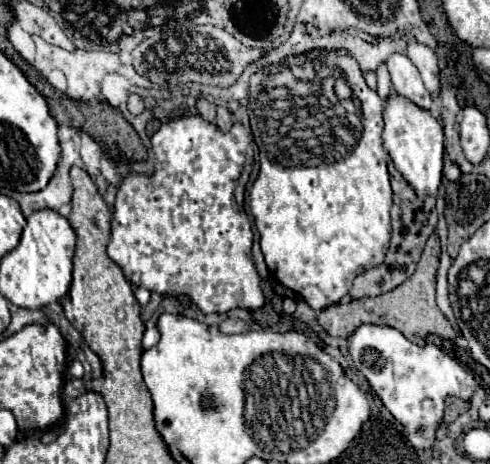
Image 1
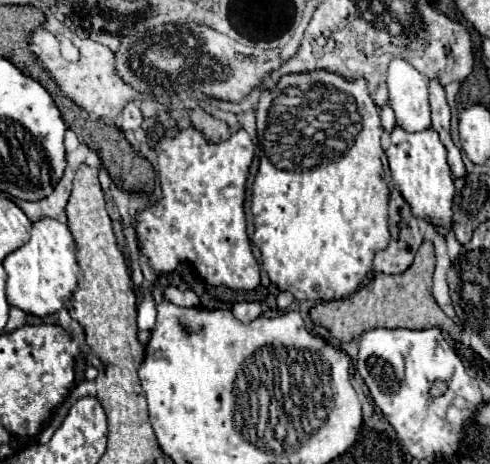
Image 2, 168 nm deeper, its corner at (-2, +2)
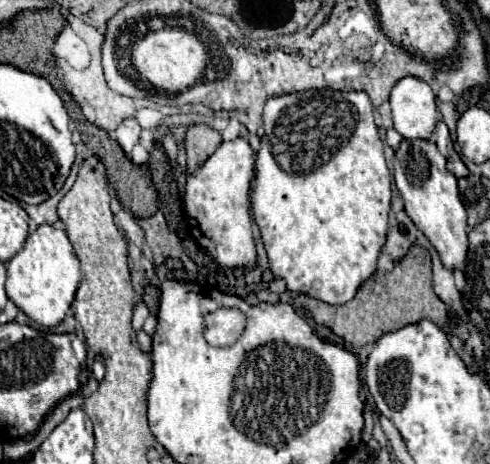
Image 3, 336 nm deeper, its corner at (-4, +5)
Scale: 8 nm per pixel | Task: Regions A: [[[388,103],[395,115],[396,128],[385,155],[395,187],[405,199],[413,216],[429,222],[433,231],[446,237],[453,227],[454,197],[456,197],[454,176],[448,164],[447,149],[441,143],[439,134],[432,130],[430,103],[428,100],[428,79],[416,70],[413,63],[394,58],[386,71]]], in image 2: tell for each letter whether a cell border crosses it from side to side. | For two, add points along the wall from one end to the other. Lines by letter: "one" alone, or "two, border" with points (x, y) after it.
A: two, border (396, 127), (409, 132), (429, 128)

